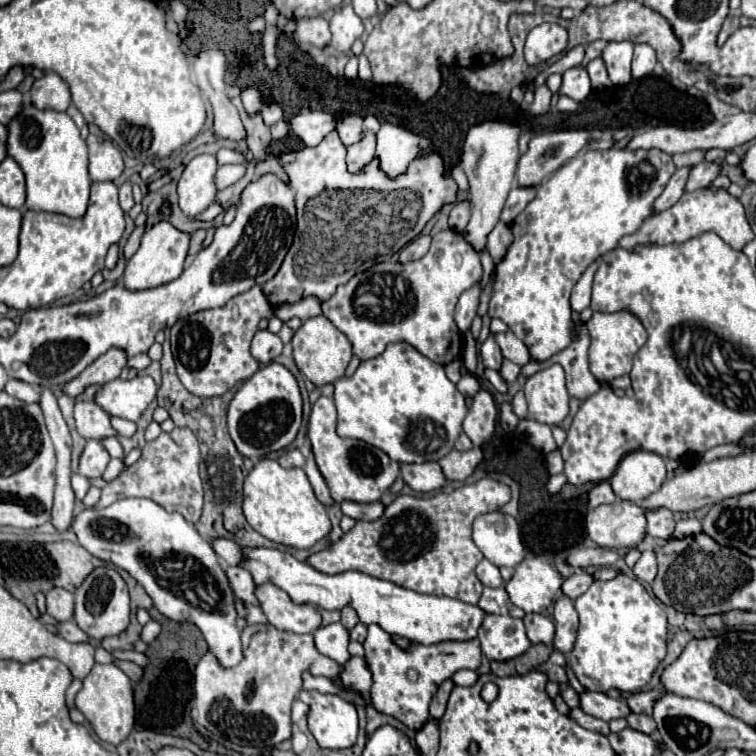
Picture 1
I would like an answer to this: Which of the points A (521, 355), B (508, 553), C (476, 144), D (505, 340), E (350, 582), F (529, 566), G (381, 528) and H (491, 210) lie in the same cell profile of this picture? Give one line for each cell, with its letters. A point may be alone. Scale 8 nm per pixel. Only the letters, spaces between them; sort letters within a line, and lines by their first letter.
A D
B
C H
E
F
G

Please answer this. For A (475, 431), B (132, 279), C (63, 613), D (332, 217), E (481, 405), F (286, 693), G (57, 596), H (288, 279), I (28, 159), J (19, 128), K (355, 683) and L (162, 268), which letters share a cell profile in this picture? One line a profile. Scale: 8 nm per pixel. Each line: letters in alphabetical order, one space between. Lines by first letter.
A E
B L
C G
D H
F
I J
K

